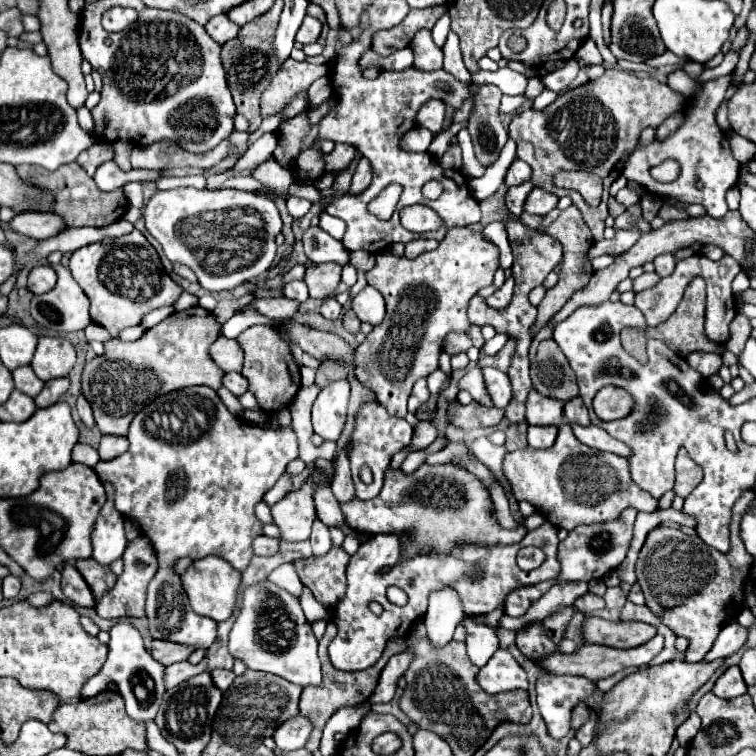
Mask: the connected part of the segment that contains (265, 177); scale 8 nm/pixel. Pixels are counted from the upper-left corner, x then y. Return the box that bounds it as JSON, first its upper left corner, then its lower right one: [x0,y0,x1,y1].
[252,157,294,197]

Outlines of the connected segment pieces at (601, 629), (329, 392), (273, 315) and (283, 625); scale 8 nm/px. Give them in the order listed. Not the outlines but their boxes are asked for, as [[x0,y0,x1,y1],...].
[[582,617,656,649],[312,379,350,441],[240,297,300,321],[228,581,322,687]]

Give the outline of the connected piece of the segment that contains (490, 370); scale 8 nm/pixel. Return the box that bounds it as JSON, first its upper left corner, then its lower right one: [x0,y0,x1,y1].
[482,367,512,409]

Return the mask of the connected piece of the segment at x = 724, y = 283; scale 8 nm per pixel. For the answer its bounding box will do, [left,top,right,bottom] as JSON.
[676,253,740,345]

